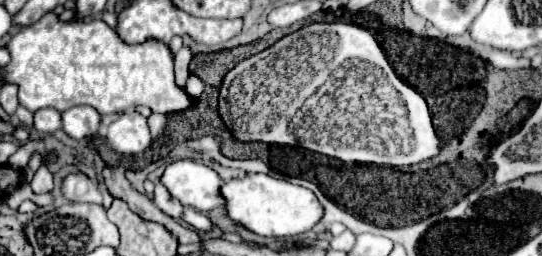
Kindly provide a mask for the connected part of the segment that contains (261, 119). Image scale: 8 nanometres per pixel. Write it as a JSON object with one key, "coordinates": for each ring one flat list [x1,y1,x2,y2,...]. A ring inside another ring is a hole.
{"coordinates":[[345,22,307,24,263,52,239,62,223,78,219,114,241,142,301,146,347,164,409,166,429,160,441,150,423,96,395,74,369,30]]}

